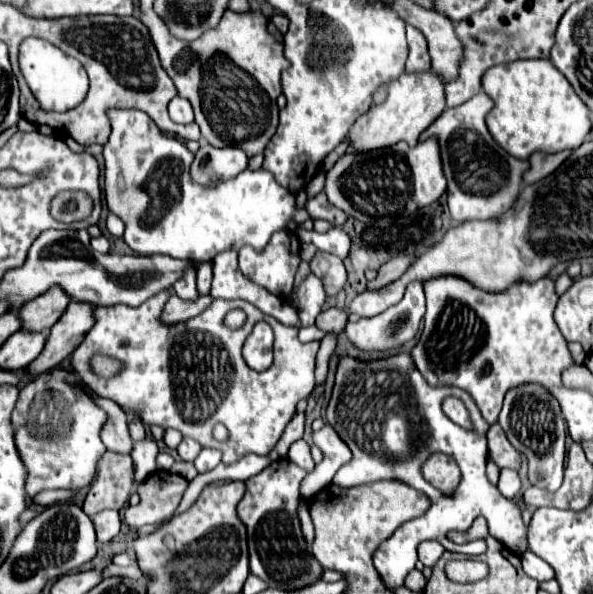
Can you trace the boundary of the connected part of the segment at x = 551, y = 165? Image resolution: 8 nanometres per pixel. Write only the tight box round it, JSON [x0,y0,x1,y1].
[525,151,571,183]

